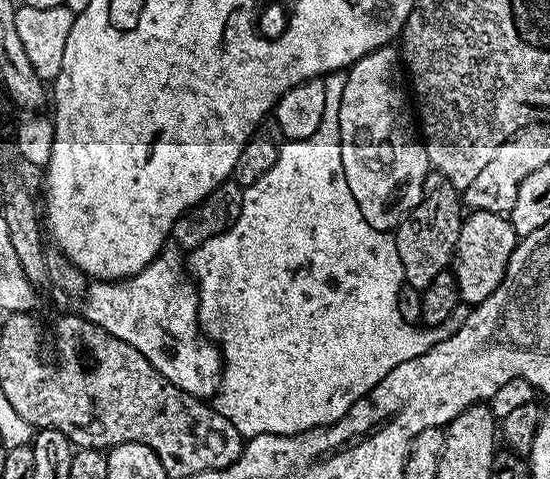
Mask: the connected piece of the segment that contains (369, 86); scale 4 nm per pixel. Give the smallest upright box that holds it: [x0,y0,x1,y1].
[338,47,430,232]

